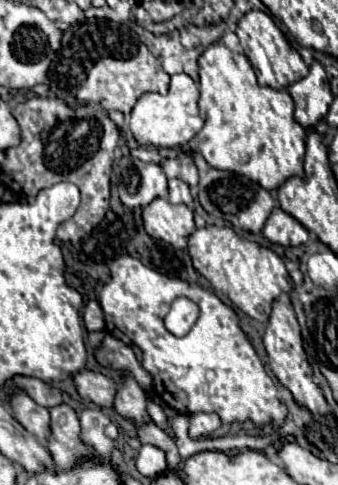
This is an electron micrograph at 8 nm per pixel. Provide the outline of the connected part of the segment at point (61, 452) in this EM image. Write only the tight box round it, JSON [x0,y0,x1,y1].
[45,403,91,469]

